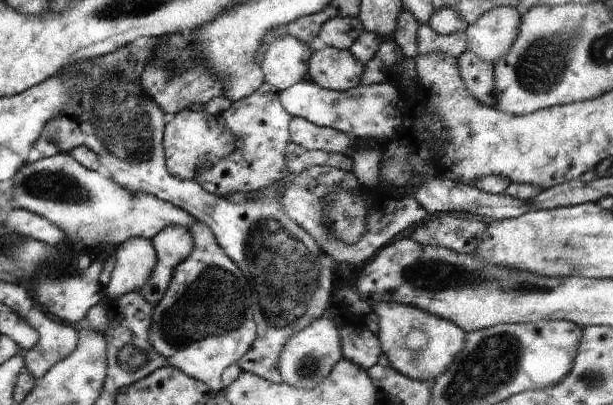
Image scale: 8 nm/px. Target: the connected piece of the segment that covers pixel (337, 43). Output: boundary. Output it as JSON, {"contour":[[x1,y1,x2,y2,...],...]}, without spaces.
{"contour":[[336,16,328,19,321,26,319,37,328,46,333,46,340,50,348,50,363,31,365,29,358,17,349,19]]}

